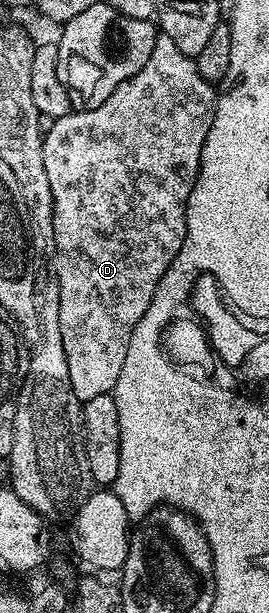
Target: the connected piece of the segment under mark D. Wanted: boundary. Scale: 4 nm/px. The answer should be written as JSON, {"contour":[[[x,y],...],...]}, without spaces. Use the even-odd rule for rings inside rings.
{"contour":[[[158,32],[155,48],[151,50],[151,59],[143,63],[143,71],[139,71],[131,79],[119,83],[115,91],[99,107],[94,109],[78,109],[67,115],[56,118],[51,131],[43,136],[43,168],[47,170],[47,180],[51,183],[51,199],[53,200],[53,236],[51,244],[57,248],[57,258],[53,265],[57,268],[55,280],[59,287],[59,327],[63,335],[63,351],[67,355],[67,371],[71,375],[71,387],[77,400],[84,403],[95,399],[95,395],[112,393],[119,379],[119,371],[123,371],[123,359],[127,359],[127,347],[131,343],[131,335],[143,315],[147,315],[147,307],[151,307],[151,299],[155,295],[155,287],[159,279],[171,267],[175,255],[183,247],[183,239],[187,231],[187,207],[189,196],[197,182],[197,172],[201,166],[203,143],[207,139],[207,131],[213,122],[213,106],[215,104],[214,86],[199,75],[199,67],[194,58],[183,55],[166,33]]]}

